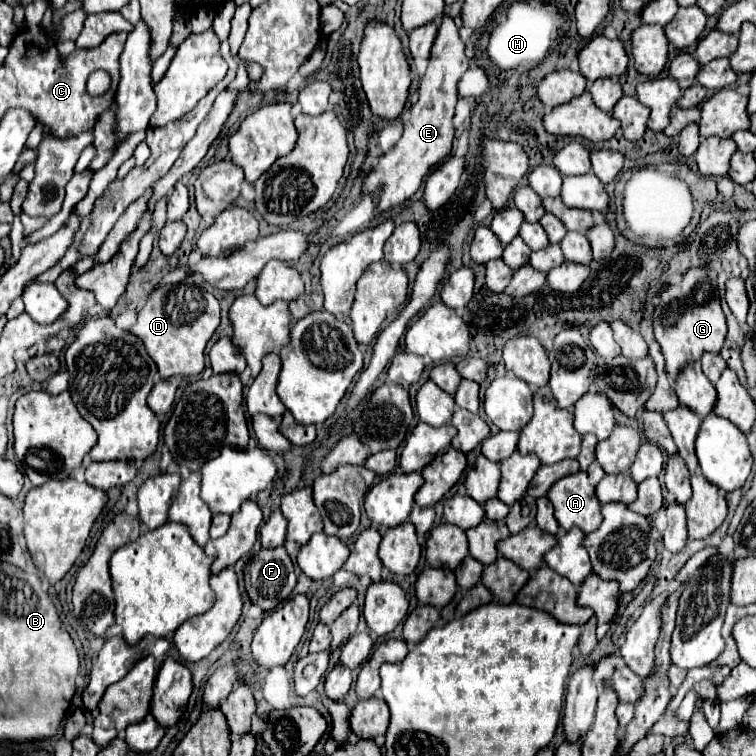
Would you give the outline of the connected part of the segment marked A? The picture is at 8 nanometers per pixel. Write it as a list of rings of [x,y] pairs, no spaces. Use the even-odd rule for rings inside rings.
[[[592,462],[586,472],[570,474],[570,476],[560,478],[558,482],[554,482],[554,484],[550,486],[550,490],[548,490],[546,496],[548,496],[548,500],[550,500],[552,506],[554,506],[554,514],[556,514],[556,518],[558,518],[558,524],[560,524],[564,530],[570,530],[570,528],[578,526],[584,534],[590,534],[590,532],[594,532],[594,530],[600,526],[600,522],[602,522],[600,508],[602,508],[602,506],[600,506],[594,490],[596,490],[596,484],[602,480],[602,476],[604,476],[602,466],[600,466],[598,462]]]

